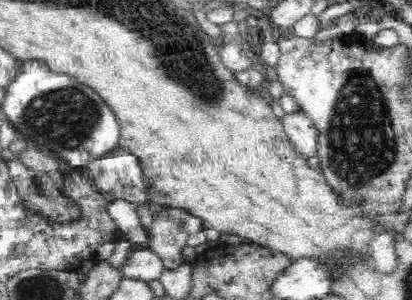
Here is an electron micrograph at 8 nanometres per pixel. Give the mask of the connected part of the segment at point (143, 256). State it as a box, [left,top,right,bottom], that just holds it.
[120,248,165,282]

